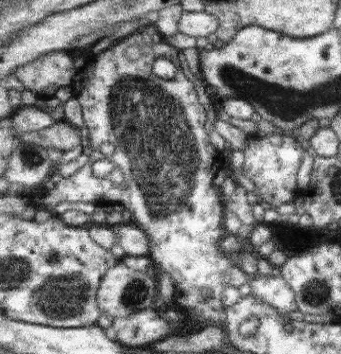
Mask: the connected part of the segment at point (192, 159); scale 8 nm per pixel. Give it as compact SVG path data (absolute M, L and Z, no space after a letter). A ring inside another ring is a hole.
M139 32L119 40L107 50L100 53L96 59L87 64L80 76L76 77L73 88L75 96L82 104L85 123L89 127L92 146L92 162L73 177L64 177L53 189L44 191L43 204L47 210L53 210L61 202L119 202L132 210L136 216L136 224L150 234L153 242L153 256L151 257L165 272L172 275L176 283L177 293L175 301L183 309L193 312L203 324L215 322L216 325L227 326L229 315L227 302L223 300L225 290L229 287L240 287L249 284L253 293L269 302L269 305L277 307L283 314L299 311L297 304L297 292L291 286L287 278L283 276L253 276L245 270L241 263L237 262L229 253L223 250L221 242L227 237L229 230L225 228L225 216L227 216L227 203L221 189L215 184L215 178L219 174L219 166L225 164L224 152L214 142L211 142L211 134L207 128L209 112L205 104L201 102L201 96L195 88L195 82L184 77L181 61L181 50L169 42L162 41L149 45L145 42L145 36ZM131 46L138 46L141 56L133 60L129 58L127 50ZM166 57L173 61L179 68L176 77L172 79L161 78L153 72L153 66L157 58ZM112 142L117 148L117 153L107 156L101 152L101 144ZM97 160L114 160L125 171L128 187L120 185L113 180L101 180L94 171L93 163ZM223 274L231 276L232 281L225 282ZM205 289L213 289L213 295L207 299Z

